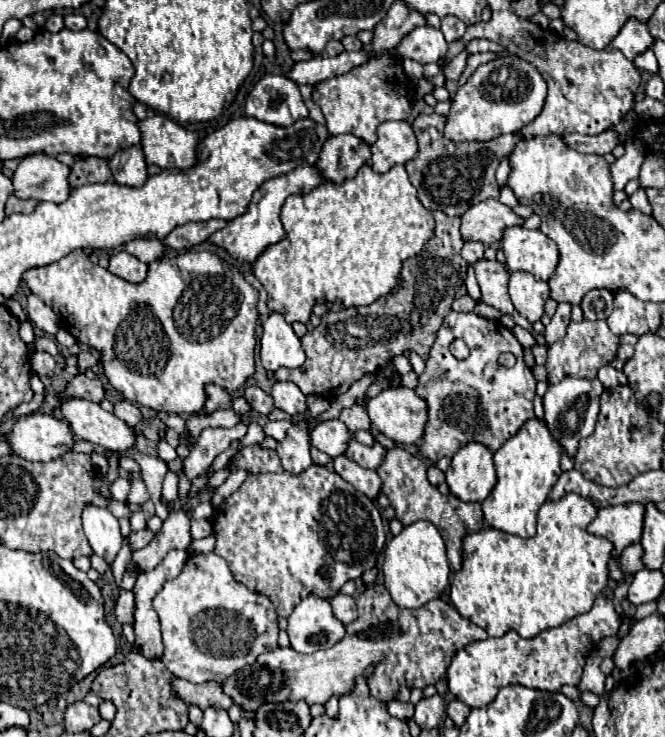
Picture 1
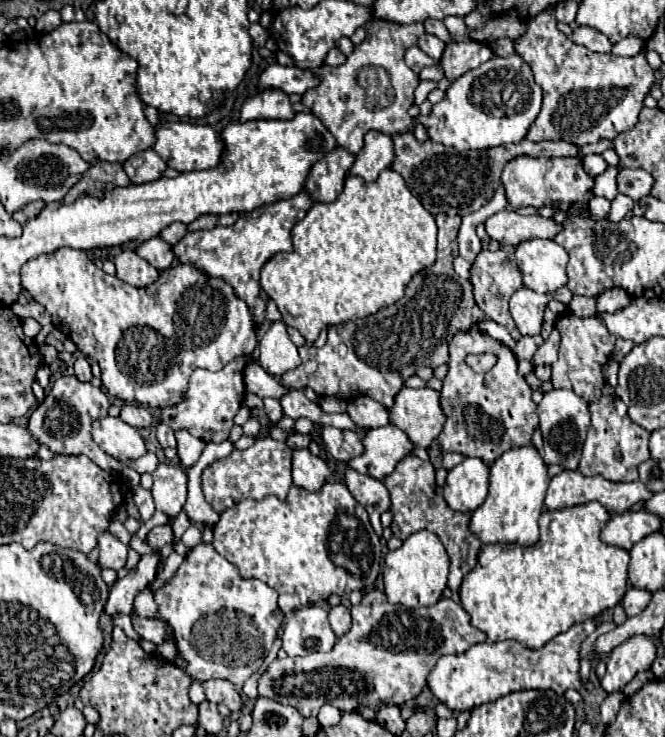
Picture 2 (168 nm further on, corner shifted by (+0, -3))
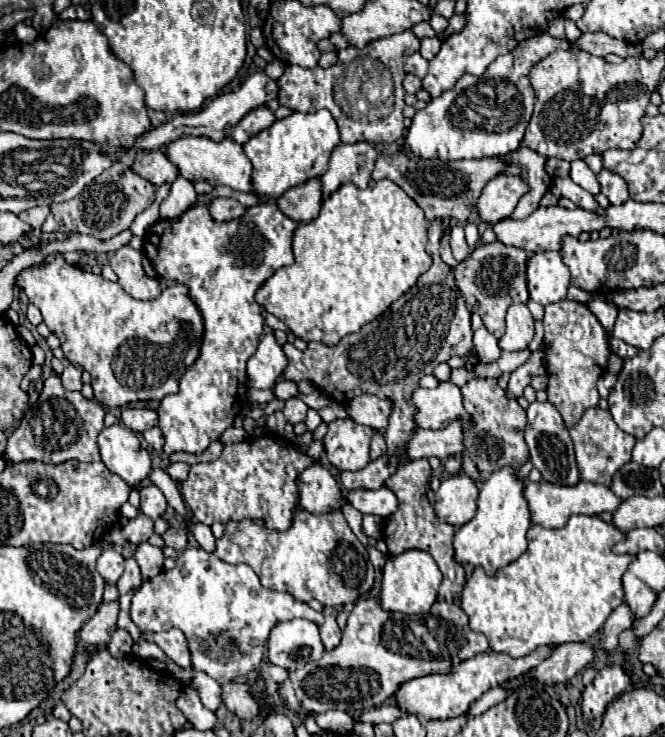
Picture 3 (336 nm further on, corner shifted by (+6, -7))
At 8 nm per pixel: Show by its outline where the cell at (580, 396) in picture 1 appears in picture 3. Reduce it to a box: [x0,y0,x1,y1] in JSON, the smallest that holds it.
[525,401,579,485]

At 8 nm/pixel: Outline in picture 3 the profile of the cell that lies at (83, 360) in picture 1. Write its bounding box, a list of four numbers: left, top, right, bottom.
[61,365,83,391]

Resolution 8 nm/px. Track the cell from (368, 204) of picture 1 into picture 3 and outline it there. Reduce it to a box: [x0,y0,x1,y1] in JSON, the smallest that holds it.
[255,179,431,345]

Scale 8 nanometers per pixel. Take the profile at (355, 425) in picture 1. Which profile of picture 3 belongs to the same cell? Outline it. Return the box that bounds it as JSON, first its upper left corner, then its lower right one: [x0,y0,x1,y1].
[347,395,391,431]

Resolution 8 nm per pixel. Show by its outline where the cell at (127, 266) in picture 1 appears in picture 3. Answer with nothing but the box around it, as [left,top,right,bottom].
[109,247,161,299]

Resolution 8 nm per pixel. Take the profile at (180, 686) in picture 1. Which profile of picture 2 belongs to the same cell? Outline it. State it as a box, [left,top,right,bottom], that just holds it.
[205,681,245,711]

